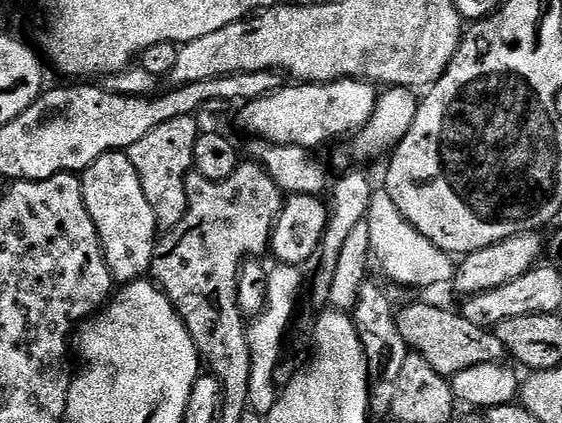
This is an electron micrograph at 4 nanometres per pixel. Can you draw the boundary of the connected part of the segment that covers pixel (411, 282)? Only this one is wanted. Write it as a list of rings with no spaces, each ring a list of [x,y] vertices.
[[[378,190],[371,195],[370,209],[364,222],[368,226],[370,251],[376,264],[386,271],[386,276],[402,288],[434,288],[437,284],[449,285],[454,279],[456,260],[449,252],[434,245],[407,223],[398,212],[392,210],[390,195]]]

